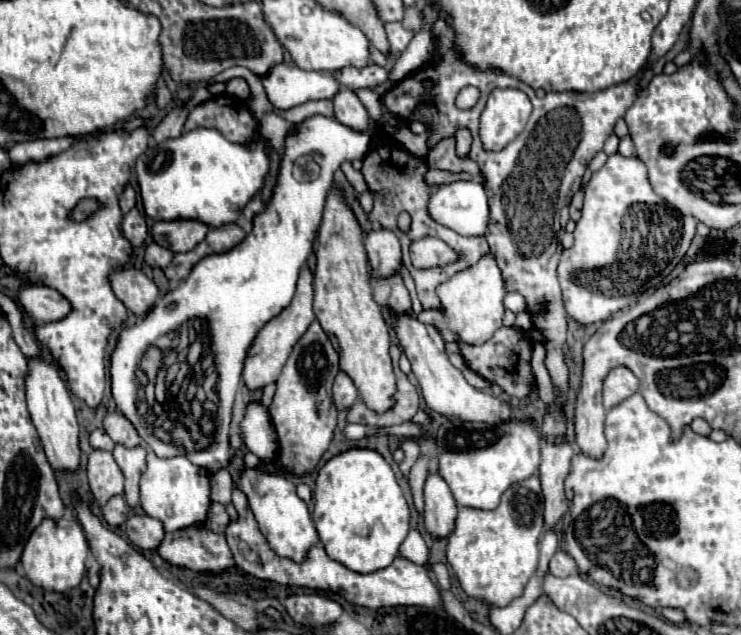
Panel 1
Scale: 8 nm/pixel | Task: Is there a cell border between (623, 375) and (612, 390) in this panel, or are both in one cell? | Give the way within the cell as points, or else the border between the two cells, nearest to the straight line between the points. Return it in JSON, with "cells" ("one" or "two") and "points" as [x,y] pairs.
{"cells":"one","points":[[615,382]]}

